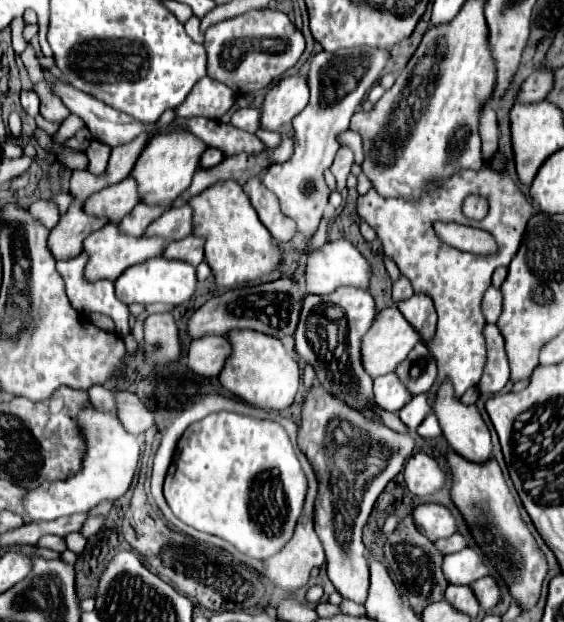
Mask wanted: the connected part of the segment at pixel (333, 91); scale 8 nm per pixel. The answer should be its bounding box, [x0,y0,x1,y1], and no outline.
[261,48,387,234]

